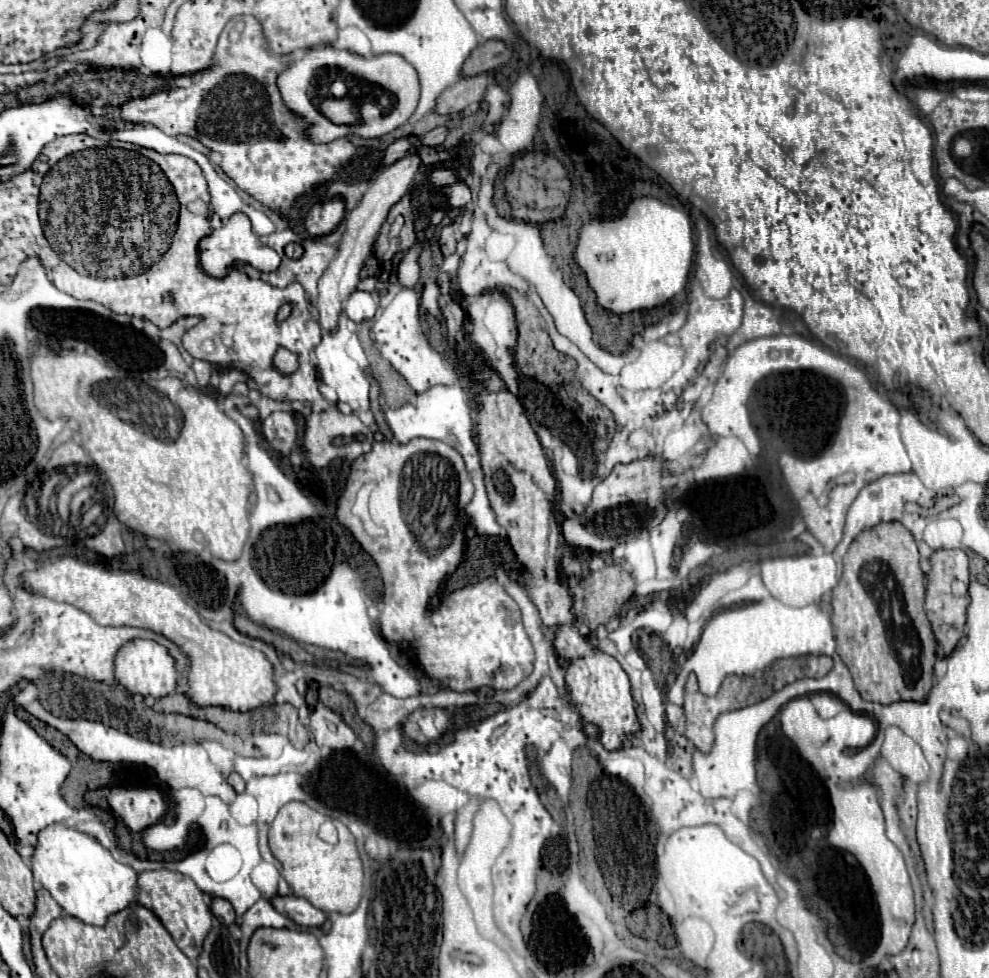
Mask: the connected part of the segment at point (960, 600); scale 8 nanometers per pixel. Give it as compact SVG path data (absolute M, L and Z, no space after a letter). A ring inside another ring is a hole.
M935 550L931 556L931 572L927 574L927 598L925 610L927 618L933 626L933 634L937 640L937 654L949 656L959 640L963 638L965 628L965 610L969 606L969 562L963 550Z

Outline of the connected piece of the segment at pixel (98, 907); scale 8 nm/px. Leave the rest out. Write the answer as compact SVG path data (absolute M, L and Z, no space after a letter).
M51 824L39 830L37 846L31 854L33 878L43 884L65 914L77 916L87 924L105 924L105 920L125 906L135 902L133 888L137 886L137 872L123 862L117 862L101 842L81 830Z

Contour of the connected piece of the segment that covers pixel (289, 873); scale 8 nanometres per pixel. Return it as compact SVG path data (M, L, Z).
M303 802L285 804L269 830L269 846L273 856L283 866L283 876L291 886L293 894L309 900L315 908L323 912L339 912L349 914L357 908L363 896L363 866L357 854L355 838L347 826L335 820L335 828L339 832L337 844L327 844L317 836L317 828L327 820L325 814L309 808Z

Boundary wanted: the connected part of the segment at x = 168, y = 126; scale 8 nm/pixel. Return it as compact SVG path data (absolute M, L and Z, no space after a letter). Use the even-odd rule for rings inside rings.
M237 16L233 18L219 36L217 50L213 56L213 64L201 72L201 80L193 82L189 88L169 88L161 92L153 92L145 98L131 98L129 102L113 108L113 114L125 118L129 122L149 122L161 128L169 136L187 134L199 138L209 150L221 154L221 170L247 194L265 204L271 210L277 210L281 216L289 220L299 220L301 214L293 210L293 202L297 196L313 190L317 184L327 182L333 174L345 166L357 148L347 140L339 138L329 144L315 144L305 136L305 120L293 114L285 104L277 88L277 76L289 66L275 58L263 36L261 22L255 16Z

